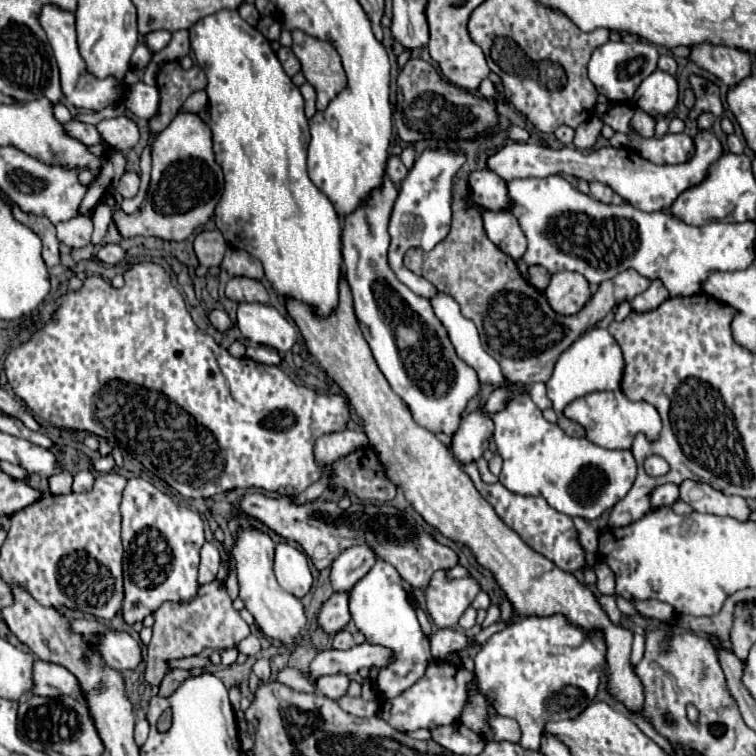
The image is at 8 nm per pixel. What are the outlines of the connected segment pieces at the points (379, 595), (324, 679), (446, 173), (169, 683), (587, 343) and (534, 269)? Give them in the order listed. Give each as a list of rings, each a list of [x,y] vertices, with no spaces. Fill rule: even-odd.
[[[377,560],[371,566],[371,570],[349,592],[349,612],[359,632],[365,634],[367,642],[381,644],[393,650],[395,662],[389,664],[387,668],[381,668],[377,676],[377,690],[385,698],[395,698],[401,692],[405,692],[409,686],[413,686],[423,676],[431,656],[429,640],[421,632],[415,608],[401,582],[403,580],[399,572],[391,564]]]
[[[335,674],[335,676],[319,676],[319,680],[313,680],[313,686],[317,688],[317,692],[325,694],[331,700],[341,698],[347,692],[349,686],[349,678],[343,674]]]
[[[425,150],[417,160],[415,166],[409,170],[407,178],[403,180],[399,188],[399,196],[395,200],[391,222],[389,222],[389,266],[395,272],[395,276],[409,286],[415,294],[423,298],[433,298],[437,294],[437,288],[427,282],[421,276],[415,276],[411,270],[403,266],[403,254],[409,248],[423,248],[431,250],[437,242],[441,242],[451,228],[451,188],[457,170],[465,162],[463,154],[453,154],[447,150]]]
[[[169,668],[167,674],[163,676],[161,684],[159,684],[159,694],[161,694],[161,696],[171,696],[171,694],[177,690],[177,686],[179,686],[189,674],[201,674],[201,672],[203,672],[203,670],[187,672],[187,670],[179,670],[179,668]]]
[[[595,326],[587,330],[559,356],[553,376],[547,382],[547,396],[551,398],[553,410],[557,412],[557,418],[559,418],[557,424],[569,436],[577,436],[577,424],[563,416],[563,408],[575,398],[581,398],[595,390],[619,390],[621,378],[623,378],[623,354],[621,354],[619,344],[615,344],[615,338],[605,328]]]
[[[531,266],[531,268],[527,268],[527,274],[529,274],[529,282],[537,288],[537,290],[545,290],[547,288],[547,284],[549,284],[549,280],[551,280],[551,274],[543,268],[543,266]]]

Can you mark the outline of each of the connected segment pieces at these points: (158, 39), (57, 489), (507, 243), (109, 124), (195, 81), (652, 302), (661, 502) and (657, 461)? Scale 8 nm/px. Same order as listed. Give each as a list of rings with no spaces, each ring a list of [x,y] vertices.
[[[155,30],[155,32],[149,32],[147,36],[145,36],[145,42],[147,42],[147,46],[151,48],[151,52],[159,52],[159,50],[163,50],[167,44],[169,44],[169,40],[171,40],[171,32],[167,32],[167,30]]]
[[[61,472],[61,474],[51,476],[51,480],[49,480],[51,494],[69,494],[71,492],[71,482],[73,482],[73,476],[69,472]]]
[[[481,208],[481,214],[489,240],[513,260],[519,260],[519,256],[523,256],[527,250],[527,238],[523,236],[515,216],[511,212],[489,212],[485,208]]]
[[[129,116],[113,118],[113,120],[103,120],[97,124],[97,130],[101,132],[103,140],[121,152],[131,150],[139,142],[139,128],[137,122]]]
[[[165,62],[157,72],[157,88],[161,94],[159,112],[149,120],[153,134],[159,134],[169,126],[169,122],[181,110],[185,98],[207,86],[203,70],[195,64],[189,70],[183,70],[179,62]]]
[[[653,280],[653,284],[643,294],[639,294],[631,300],[631,308],[635,312],[649,312],[649,310],[655,310],[667,298],[669,298],[669,292],[667,292],[667,288],[663,288],[663,282]]]
[[[663,484],[663,486],[655,488],[655,490],[651,492],[651,496],[649,496],[653,508],[671,506],[677,498],[679,498],[679,488],[677,488],[675,484]]]
[[[653,456],[653,458],[649,458],[649,460],[645,462],[645,470],[647,470],[651,476],[661,476],[661,474],[665,474],[669,468],[667,468],[667,462],[665,462],[663,458]]]

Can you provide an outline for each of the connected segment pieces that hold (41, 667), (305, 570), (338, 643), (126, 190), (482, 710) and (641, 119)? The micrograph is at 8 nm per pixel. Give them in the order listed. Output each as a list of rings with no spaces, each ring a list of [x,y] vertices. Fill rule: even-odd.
[[[37,660],[33,666],[33,694],[37,696],[75,696],[77,700],[85,698],[85,692],[79,686],[79,680],[63,666],[51,664],[45,660]]]
[[[287,542],[275,548],[275,576],[279,586],[297,598],[303,598],[311,590],[313,578],[307,556]]]
[[[341,630],[341,632],[337,632],[337,634],[333,636],[331,646],[333,646],[333,648],[339,648],[339,650],[349,650],[349,648],[355,646],[355,640],[353,640],[353,636],[351,636],[347,630]]]
[[[125,172],[117,184],[117,192],[123,198],[131,198],[135,196],[139,190],[139,174],[137,172]]]
[[[475,686],[471,688],[471,700],[469,700],[467,708],[464,708],[461,714],[460,722],[481,737],[485,737],[485,733],[489,732],[485,700],[481,698],[481,694],[477,692]]]
[[[635,110],[633,118],[631,118],[631,130],[643,138],[651,138],[655,132],[655,120],[645,114],[643,110]]]

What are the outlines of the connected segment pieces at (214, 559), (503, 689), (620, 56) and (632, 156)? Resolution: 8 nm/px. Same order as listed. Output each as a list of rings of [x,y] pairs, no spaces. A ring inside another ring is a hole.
[[[205,542],[201,548],[201,564],[199,564],[199,584],[213,582],[221,564],[219,548],[211,542]]]
[[[553,614],[553,616],[525,616],[521,618],[519,622],[513,622],[509,626],[505,626],[501,632],[495,632],[483,646],[481,650],[477,652],[475,656],[475,676],[479,680],[479,688],[483,690],[485,698],[495,704],[495,710],[497,714],[501,716],[507,716],[507,718],[513,718],[519,722],[519,728],[521,728],[521,746],[527,748],[527,750],[539,750],[539,738],[543,734],[543,726],[551,720],[569,720],[569,718],[575,718],[579,716],[593,700],[595,700],[595,694],[597,694],[597,688],[601,684],[601,678],[605,674],[605,652],[607,652],[607,646],[605,646],[605,640],[603,640],[603,632],[599,630],[593,630],[593,632],[587,632],[585,628],[577,626],[577,624],[571,624],[563,614]]]
[[[607,42],[599,46],[589,60],[589,80],[595,84],[597,92],[613,102],[629,102],[639,88],[639,84],[657,68],[659,52],[649,42]]]
[[[699,132],[695,138],[697,152],[695,156],[677,166],[657,166],[649,160],[643,160],[633,148],[599,148],[591,152],[581,152],[577,148],[545,148],[539,144],[529,144],[529,142],[513,142],[501,148],[495,156],[489,158],[489,168],[499,174],[503,180],[517,180],[517,178],[533,178],[533,176],[553,176],[553,174],[569,174],[575,178],[581,178],[585,182],[599,180],[601,184],[607,184],[613,188],[625,202],[631,206],[643,210],[643,212],[655,212],[655,210],[667,210],[673,200],[687,188],[699,184],[707,168],[723,154],[719,140],[711,132]]]

